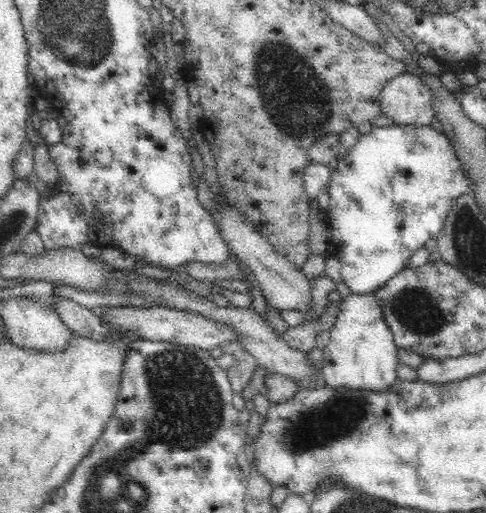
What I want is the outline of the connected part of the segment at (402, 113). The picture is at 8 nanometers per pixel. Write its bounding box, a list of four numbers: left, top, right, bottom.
[380,71,435,126]

